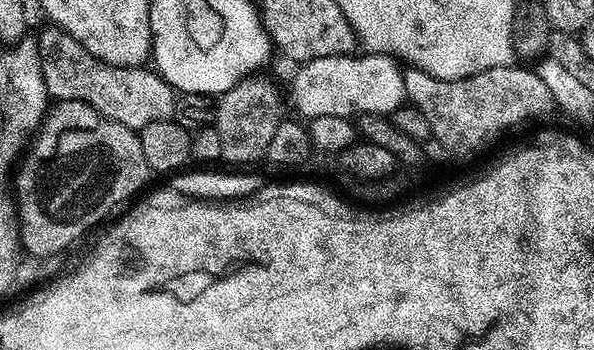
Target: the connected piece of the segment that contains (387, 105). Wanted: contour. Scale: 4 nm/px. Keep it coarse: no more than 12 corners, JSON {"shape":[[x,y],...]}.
{"shape":[[387,54],[306,61],[291,80],[303,118],[382,116],[407,100]]}

